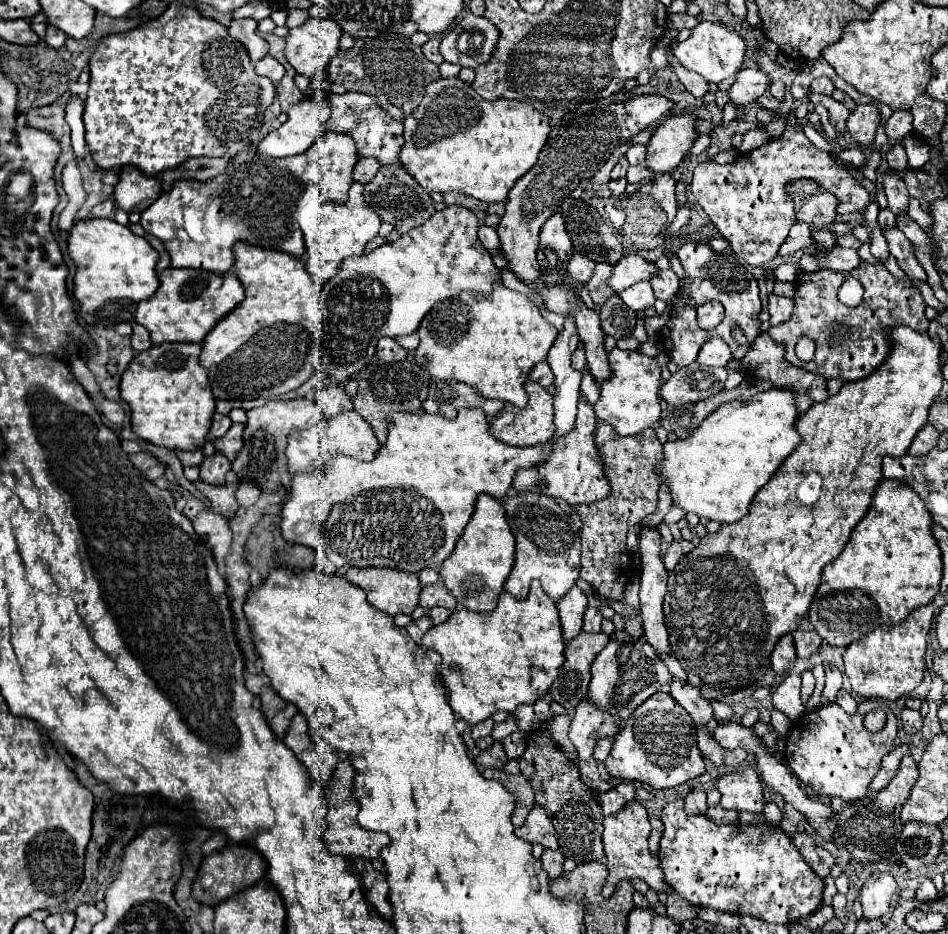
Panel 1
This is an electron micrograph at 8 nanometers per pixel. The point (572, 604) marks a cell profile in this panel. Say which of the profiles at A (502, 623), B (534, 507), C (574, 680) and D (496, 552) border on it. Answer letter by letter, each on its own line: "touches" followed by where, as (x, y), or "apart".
A: touches (560, 623)
B: touches (565, 592)
C: touches (574, 637)
D: apart

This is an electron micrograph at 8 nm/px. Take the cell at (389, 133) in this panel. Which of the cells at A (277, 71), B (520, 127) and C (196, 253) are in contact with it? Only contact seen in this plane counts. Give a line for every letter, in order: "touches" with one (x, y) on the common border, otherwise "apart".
A: apart
B: touches (403, 144)
C: touches (348, 136)

